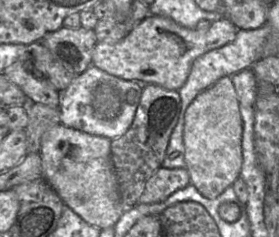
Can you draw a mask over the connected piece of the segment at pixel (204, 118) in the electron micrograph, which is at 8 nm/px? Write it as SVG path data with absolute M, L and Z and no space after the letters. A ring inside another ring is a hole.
M229 76L218 79L199 92L183 112L185 169L193 185L204 197L214 199L240 177L243 122Z

